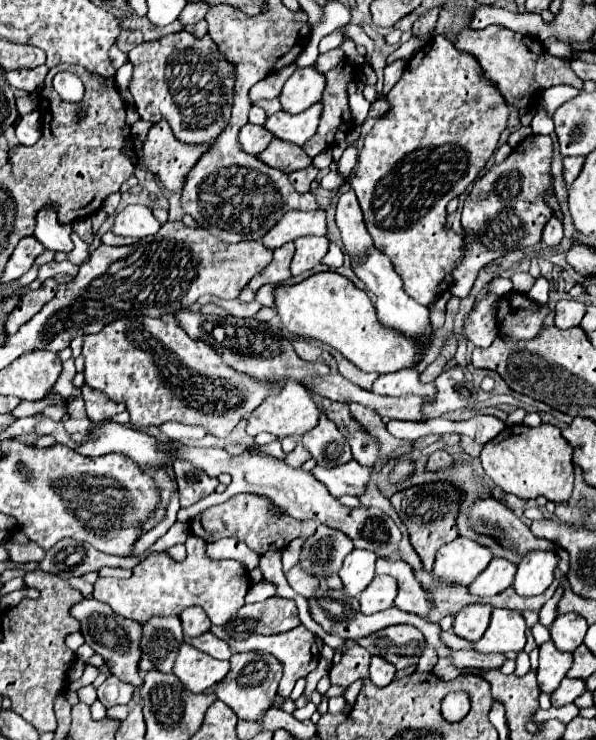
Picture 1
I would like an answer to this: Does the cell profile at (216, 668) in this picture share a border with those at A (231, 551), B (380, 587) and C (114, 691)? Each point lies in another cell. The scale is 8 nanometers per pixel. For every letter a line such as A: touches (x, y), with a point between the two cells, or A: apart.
A: apart
B: apart
C: apart

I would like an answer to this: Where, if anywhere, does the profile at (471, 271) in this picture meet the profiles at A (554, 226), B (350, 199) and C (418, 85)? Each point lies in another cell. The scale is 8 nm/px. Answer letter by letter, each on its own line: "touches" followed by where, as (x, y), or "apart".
A: touches (544, 227)
B: apart
C: touches (458, 263)

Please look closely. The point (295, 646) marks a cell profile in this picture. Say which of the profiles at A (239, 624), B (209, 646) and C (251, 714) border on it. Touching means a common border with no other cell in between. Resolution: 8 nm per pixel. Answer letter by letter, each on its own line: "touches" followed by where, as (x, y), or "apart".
A: touches (258, 633)
B: touches (223, 640)
C: touches (272, 656)

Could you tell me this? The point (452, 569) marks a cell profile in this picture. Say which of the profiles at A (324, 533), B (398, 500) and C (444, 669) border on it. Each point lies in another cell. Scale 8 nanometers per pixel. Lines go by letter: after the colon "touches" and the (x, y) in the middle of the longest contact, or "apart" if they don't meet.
A: apart
B: touches (439, 548)
C: apart

